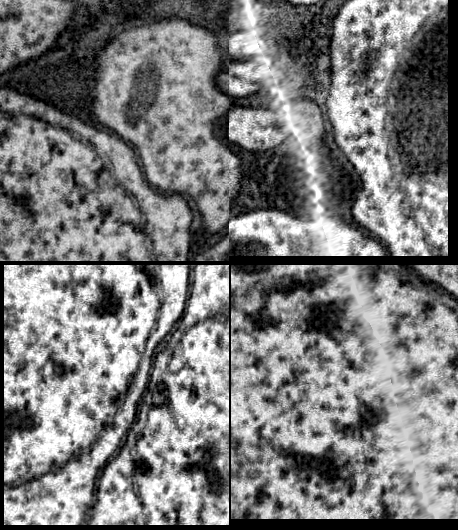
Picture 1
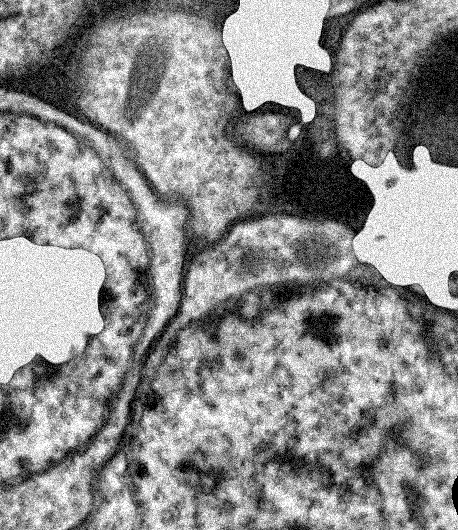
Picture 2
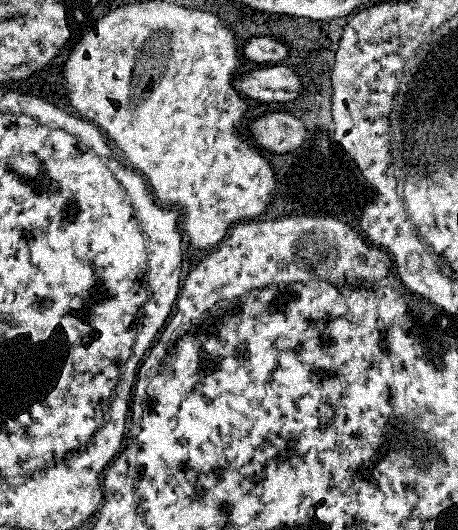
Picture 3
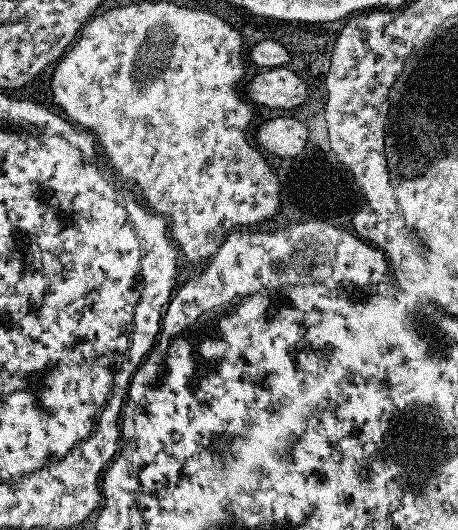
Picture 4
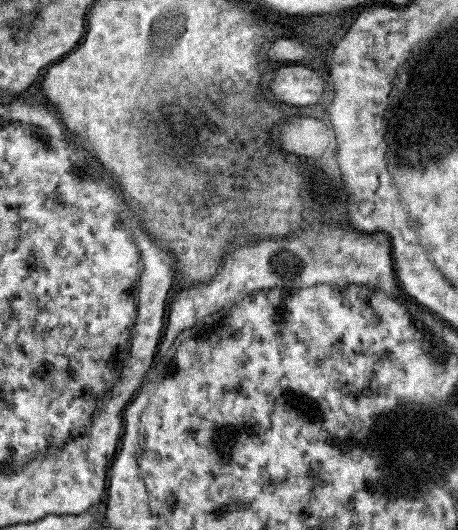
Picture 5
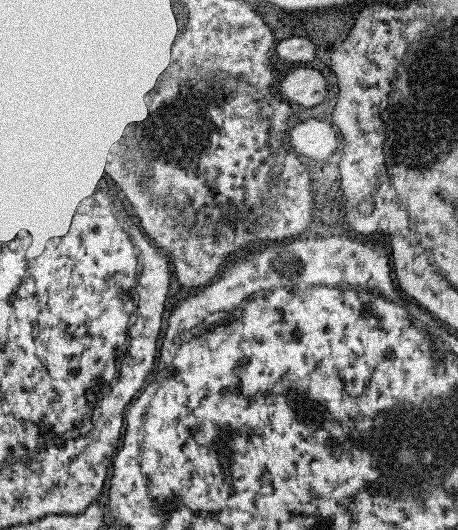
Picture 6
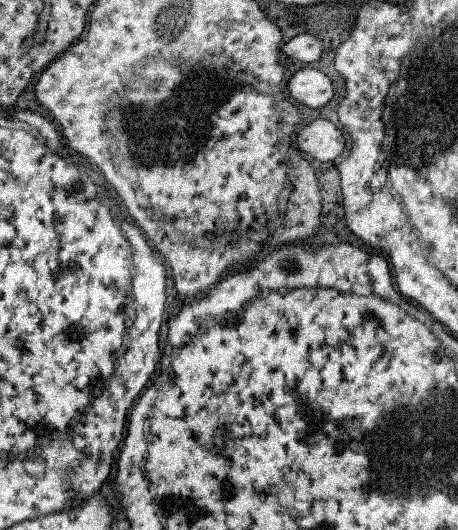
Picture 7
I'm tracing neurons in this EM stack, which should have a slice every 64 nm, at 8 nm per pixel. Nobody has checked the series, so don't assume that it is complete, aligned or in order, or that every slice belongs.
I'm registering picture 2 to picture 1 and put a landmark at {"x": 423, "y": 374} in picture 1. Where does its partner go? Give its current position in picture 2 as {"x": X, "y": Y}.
{"x": 424, "y": 391}

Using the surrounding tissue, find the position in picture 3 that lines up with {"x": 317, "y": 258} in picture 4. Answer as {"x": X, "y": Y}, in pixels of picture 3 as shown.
{"x": 321, "y": 254}

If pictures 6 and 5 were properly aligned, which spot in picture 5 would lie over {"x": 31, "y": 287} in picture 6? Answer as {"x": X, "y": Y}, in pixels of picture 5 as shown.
{"x": 31, "y": 287}

